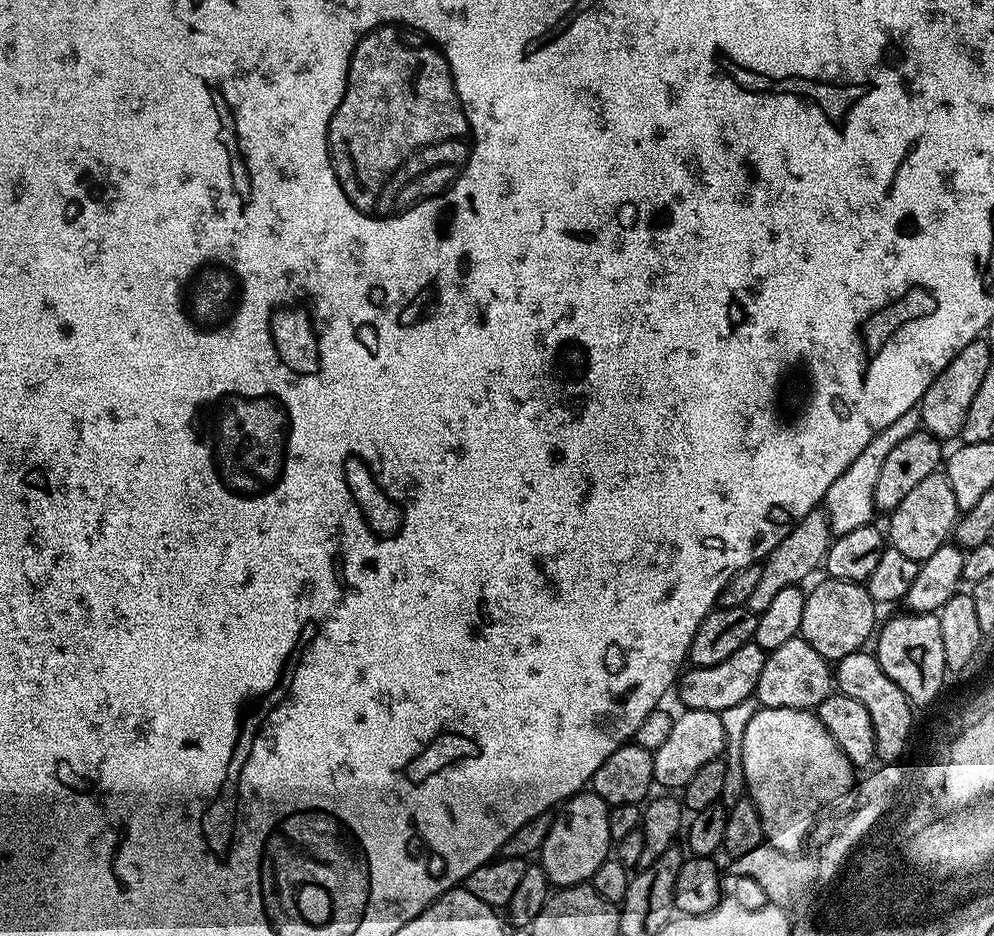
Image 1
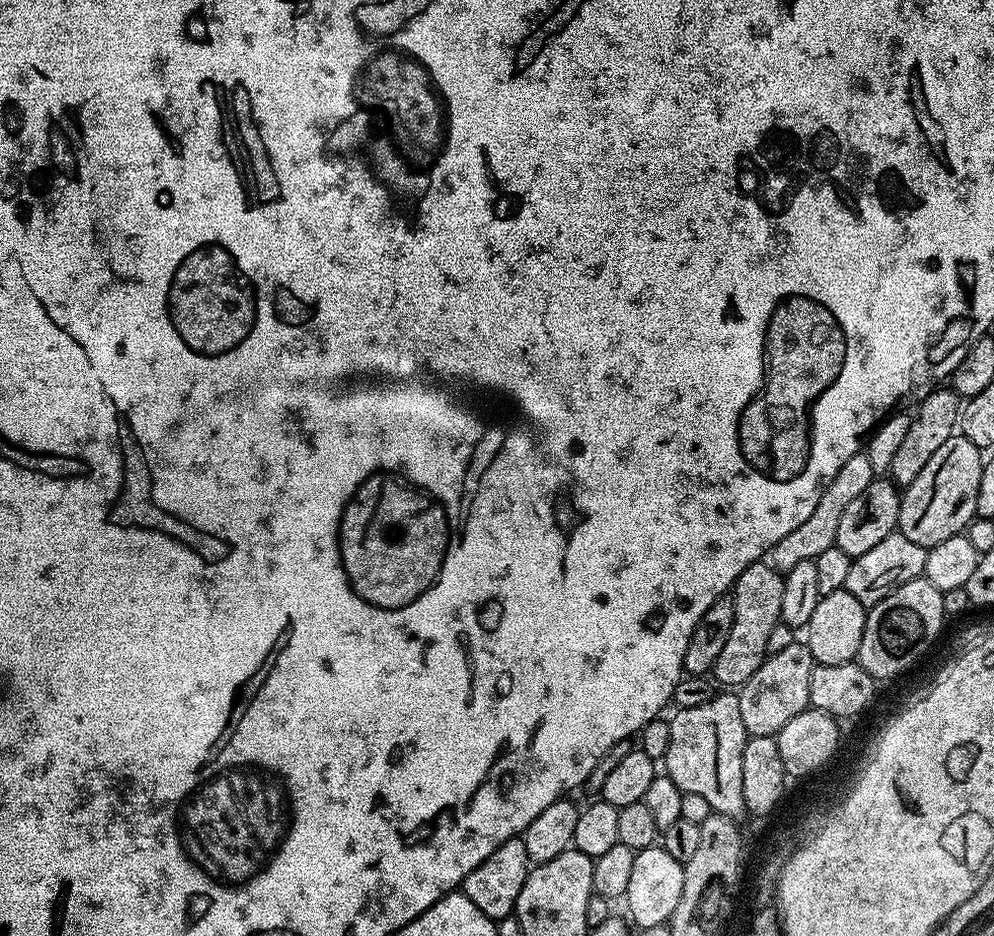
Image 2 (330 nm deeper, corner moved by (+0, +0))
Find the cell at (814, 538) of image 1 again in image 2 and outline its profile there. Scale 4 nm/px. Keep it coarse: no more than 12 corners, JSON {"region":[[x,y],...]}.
{"region":[[863,451],[842,462],[814,514],[766,557],[786,574],[834,547],[842,510],[877,479]]}

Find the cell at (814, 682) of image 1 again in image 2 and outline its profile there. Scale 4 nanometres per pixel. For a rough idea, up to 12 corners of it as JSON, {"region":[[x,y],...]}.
{"region":[[807,643],[769,654],[738,688],[749,736],[810,706]]}

